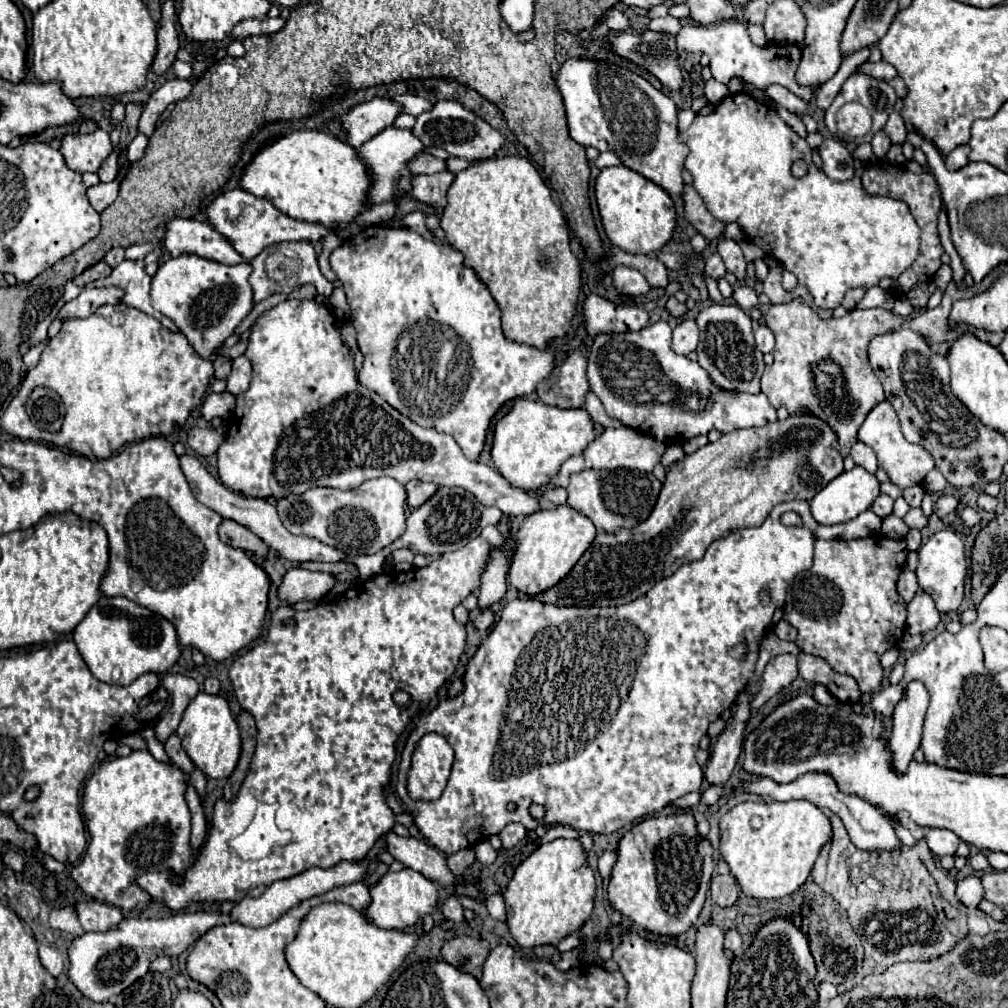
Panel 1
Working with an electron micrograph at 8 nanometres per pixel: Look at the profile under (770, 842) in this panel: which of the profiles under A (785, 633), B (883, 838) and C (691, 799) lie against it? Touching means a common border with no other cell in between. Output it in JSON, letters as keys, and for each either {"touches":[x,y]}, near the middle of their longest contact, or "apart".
{"A":"apart","B":{"touches":[800,799]},"C":"apart"}

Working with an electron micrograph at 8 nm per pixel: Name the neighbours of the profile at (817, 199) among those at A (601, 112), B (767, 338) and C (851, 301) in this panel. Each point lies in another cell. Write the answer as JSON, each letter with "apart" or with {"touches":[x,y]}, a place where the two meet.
{"A":{"touches":[686,147]},"B":"apart","C":{"touches":[851,289]}}

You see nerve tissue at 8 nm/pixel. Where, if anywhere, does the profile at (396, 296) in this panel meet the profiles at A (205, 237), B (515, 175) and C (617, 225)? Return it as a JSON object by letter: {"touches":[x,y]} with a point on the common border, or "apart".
{"A":"apart","B":{"touches":[496,302]},"C":"apart"}

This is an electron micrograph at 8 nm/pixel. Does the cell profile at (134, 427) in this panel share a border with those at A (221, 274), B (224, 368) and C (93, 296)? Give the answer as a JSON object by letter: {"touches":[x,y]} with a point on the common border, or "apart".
{"A":{"touches":[193,349]},"B":{"touches":[213,370]},"C":{"touches":[92,312]}}

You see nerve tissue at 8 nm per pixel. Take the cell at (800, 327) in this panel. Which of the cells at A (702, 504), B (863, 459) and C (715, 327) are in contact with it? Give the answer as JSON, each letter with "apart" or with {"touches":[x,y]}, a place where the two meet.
{"A":{"touches":[826,425]},"B":{"touches":[851,447]},"C":{"touches":[760,377]}}

